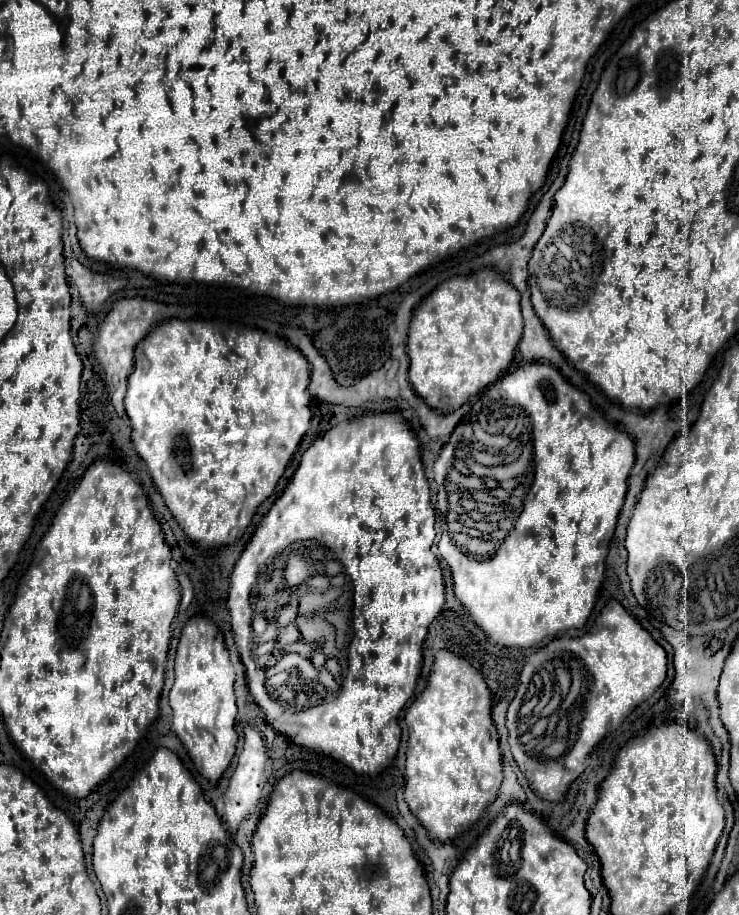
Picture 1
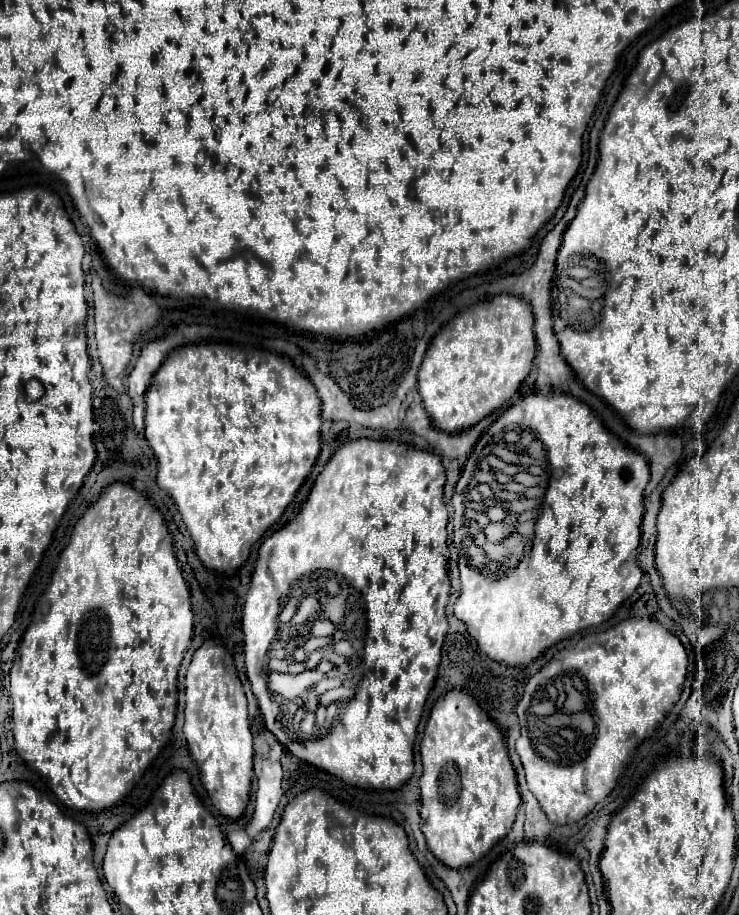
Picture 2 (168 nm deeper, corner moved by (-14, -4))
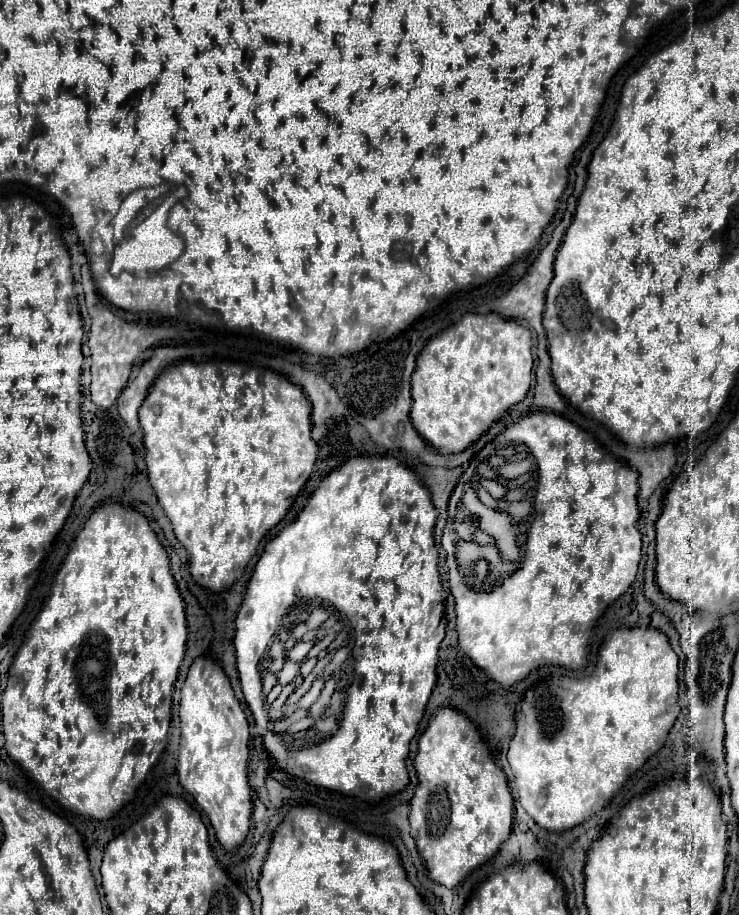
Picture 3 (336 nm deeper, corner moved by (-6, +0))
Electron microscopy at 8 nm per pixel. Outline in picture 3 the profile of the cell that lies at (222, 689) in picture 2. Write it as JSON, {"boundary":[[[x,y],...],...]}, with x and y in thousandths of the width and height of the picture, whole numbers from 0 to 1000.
{"boundary":[[[268,719],[257,728],[244,763],[244,826],[238,844],[244,857],[279,887],[292,918],[306,931],[317,931],[333,918],[341,894],[341,861],[336,857],[336,789],[317,763],[303,732],[284,719]]]}

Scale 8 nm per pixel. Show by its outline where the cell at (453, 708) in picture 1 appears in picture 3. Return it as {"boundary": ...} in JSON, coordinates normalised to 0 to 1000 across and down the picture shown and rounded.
{"boundary":[[[595,774],[587,780],[568,804],[560,837],[566,844],[566,859],[555,877],[555,911],[563,918],[563,927],[576,944],[582,962],[604,970],[617,970],[636,953],[674,936],[679,922],[693,909],[696,872],[682,844],[668,835],[650,800],[622,776],[614,774]]]}

